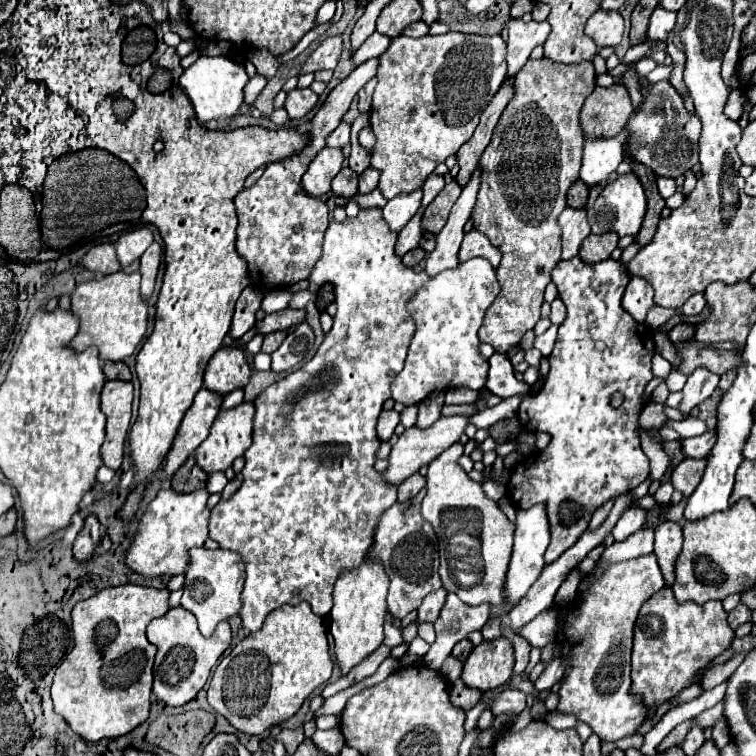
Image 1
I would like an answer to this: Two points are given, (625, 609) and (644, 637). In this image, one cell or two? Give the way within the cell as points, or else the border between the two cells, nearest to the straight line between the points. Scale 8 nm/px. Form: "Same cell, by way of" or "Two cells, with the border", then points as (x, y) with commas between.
Two cells, with the border (648, 708), (644, 704), (642, 696), (631, 693), (634, 626), (639, 611), (647, 602), (647, 599), (655, 596), (655, 593), (658, 593), (666, 586)

